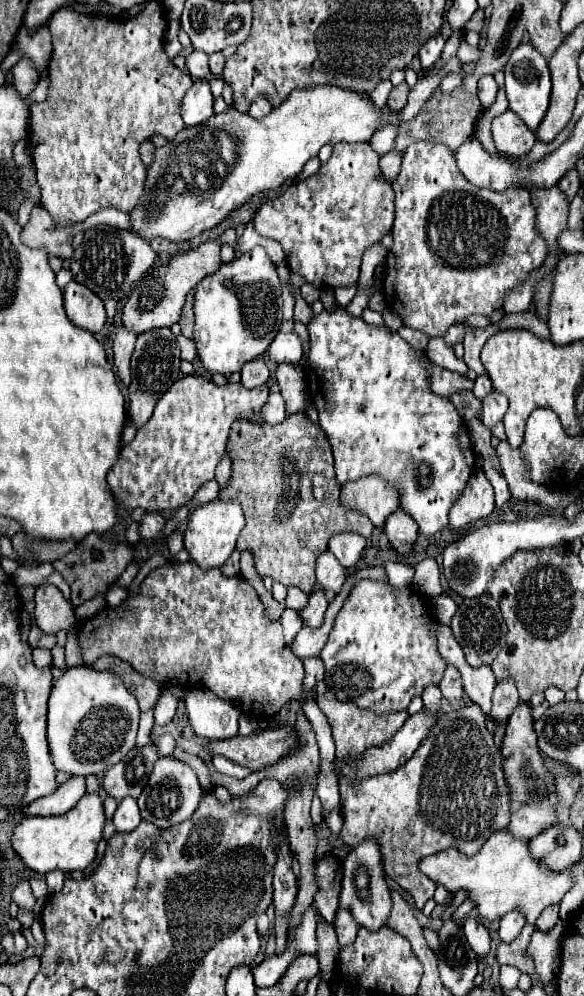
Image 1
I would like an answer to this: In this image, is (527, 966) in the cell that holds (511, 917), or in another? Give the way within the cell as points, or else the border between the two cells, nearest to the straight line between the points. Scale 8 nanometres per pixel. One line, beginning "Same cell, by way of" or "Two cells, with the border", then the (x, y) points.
Two cells, with the border (501, 942), (510, 944), (510, 942), (516, 940), (516, 938), (520, 935), (520, 932), (523, 930), (523, 927), (527, 923)

